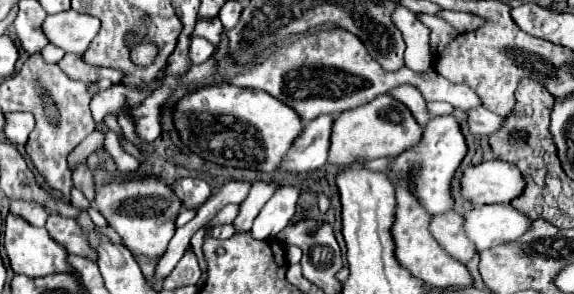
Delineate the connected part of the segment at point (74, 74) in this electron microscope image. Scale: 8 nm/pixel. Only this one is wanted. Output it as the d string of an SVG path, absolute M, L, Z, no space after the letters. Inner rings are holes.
M65 54L59 62L59 68L69 74L71 78L81 78L83 82L97 82L101 78L109 78L115 84L119 82L119 70L111 70L111 68L93 68L87 62L83 62L81 54Z

